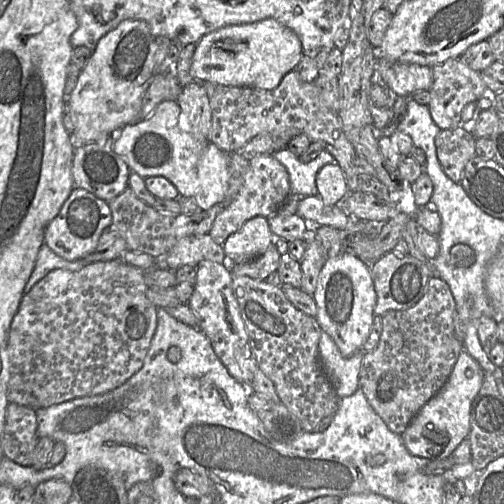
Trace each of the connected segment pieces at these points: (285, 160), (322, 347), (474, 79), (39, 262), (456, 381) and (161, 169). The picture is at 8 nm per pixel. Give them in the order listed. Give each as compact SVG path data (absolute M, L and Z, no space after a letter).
M287 147L275 152L273 156L286 168L291 186L291 193L302 197L319 196L316 176L326 164L336 163L333 155L326 149L308 163L292 153Z
M322 330L319 340L319 359L340 398L352 395L359 388L363 356L364 350L361 350L350 357L344 357L334 340Z
M452 58L432 67L433 81L428 89L430 101L428 109L433 121L441 130L455 129L462 126L463 109L479 98L488 95L488 88L480 72L471 69L461 58Z
M42 244L39 249L34 269L29 277L24 293L26 294L31 288L42 278L44 278L49 272L56 269L64 269L76 271L86 266L86 263L82 260L68 261L58 256L49 246Z
M463 350L443 387L418 411L401 434L406 449L429 460L444 459L452 454L470 432L470 409L484 378L484 370Z
M165 99L156 107L151 117L121 128L112 142L112 148L127 163L131 172L143 178L163 176L175 185L180 196L193 199L203 211L209 210L226 197L230 178L228 155L211 140L183 131L178 122L180 114L178 103Z

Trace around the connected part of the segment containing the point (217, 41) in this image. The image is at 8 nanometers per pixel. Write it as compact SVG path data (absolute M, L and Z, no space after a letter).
M275 19L230 25L204 35L196 44L190 75L199 82L223 86L272 90L289 72L295 71L304 55L297 34Z

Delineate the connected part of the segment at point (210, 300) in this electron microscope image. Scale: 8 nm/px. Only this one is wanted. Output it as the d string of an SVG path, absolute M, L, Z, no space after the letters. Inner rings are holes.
M210 260L201 261L196 267L194 292L188 304L197 315L200 330L210 340L217 357L236 380L248 387L258 370L258 364L233 290L233 272L230 266Z

